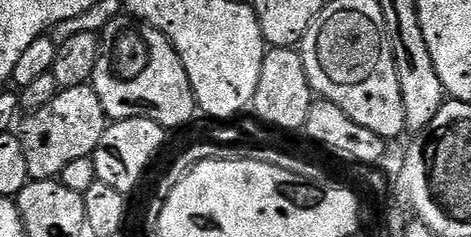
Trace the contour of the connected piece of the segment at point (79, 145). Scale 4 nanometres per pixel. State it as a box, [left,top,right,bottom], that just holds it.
[18,83,110,180]

